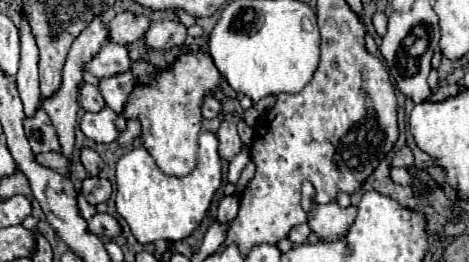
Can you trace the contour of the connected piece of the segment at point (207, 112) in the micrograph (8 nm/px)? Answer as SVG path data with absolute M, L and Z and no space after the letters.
M207 98L207 100L203 102L203 116L205 116L207 120L215 118L215 116L221 114L221 112L223 112L223 108L221 108L221 102L219 102L219 100L215 100L215 98Z

